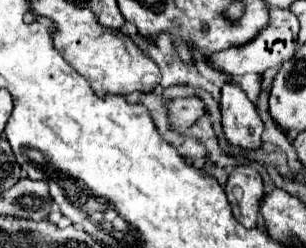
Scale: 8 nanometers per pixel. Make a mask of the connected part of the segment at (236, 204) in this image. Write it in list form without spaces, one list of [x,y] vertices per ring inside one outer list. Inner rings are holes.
[[[236,166],[226,180],[226,196],[232,212],[246,228],[258,224],[258,206],[264,196],[262,178],[254,166]]]

